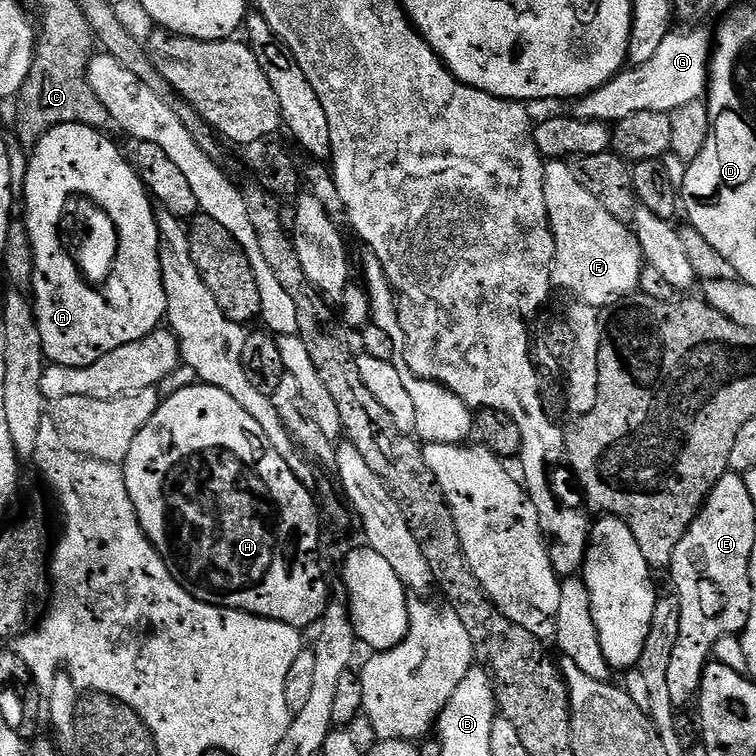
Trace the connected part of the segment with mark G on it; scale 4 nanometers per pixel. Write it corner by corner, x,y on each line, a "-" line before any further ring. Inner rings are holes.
688,26
685,32
673,30
666,38
662,38
662,46
658,46
654,58
650,62
625,67
617,72
616,77
610,82
606,82
601,88
588,92
585,96
579,97
575,101
574,111
577,120
597,120
599,124
615,125
617,120
630,118
630,114
639,112
667,112
671,114
678,110
678,106
686,106
686,102
694,102
705,95
708,86
708,69
710,67
710,57
714,47
714,36
711,31
707,32
700,26

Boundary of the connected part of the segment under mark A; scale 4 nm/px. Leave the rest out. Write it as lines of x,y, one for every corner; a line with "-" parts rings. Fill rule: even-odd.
63,124
50,130
31,149
28,157
28,169
24,179
23,219
28,225
30,242
34,250
34,278
30,299
32,309
36,312
38,334
42,334
45,361
58,366
90,366
98,362
110,350
118,350
118,346
126,346
130,342
138,342
138,338
146,338
146,334
157,331
165,323
168,307
166,306
166,290
162,286
162,270
160,269
160,231
156,225
157,209
148,195
140,175
132,167
129,157
120,153
120,148
99,128
91,128
85,124

